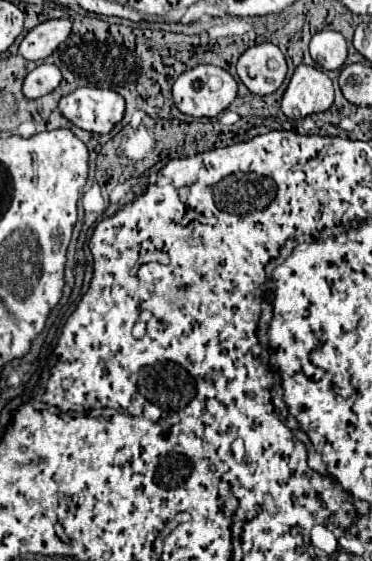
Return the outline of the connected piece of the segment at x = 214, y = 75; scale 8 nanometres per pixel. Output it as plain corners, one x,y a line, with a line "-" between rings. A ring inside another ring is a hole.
198,65
186,73
182,73
174,87
172,87
172,95
174,95
174,103
176,107
190,117
216,117
222,111
226,111
230,107
230,103
236,99
238,95
238,83
234,81
234,77
216,65

